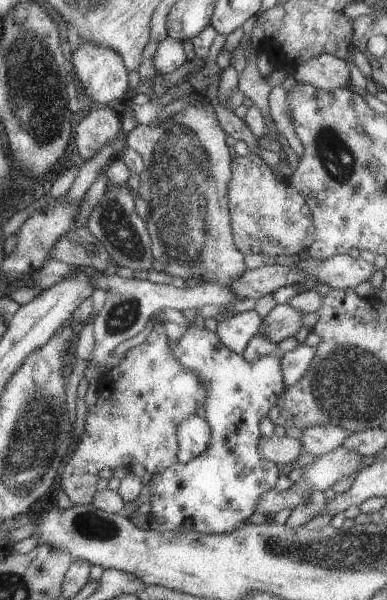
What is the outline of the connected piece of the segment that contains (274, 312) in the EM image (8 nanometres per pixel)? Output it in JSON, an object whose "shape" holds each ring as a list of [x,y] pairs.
{"shape":[[[276,304],[262,319],[258,327],[259,333],[272,344],[293,337],[301,325],[301,316],[294,307],[285,304]]]}

